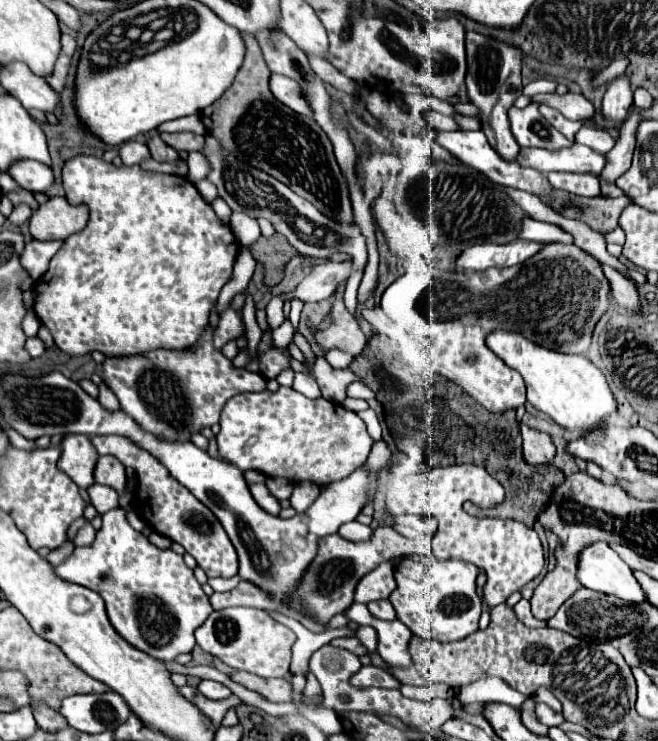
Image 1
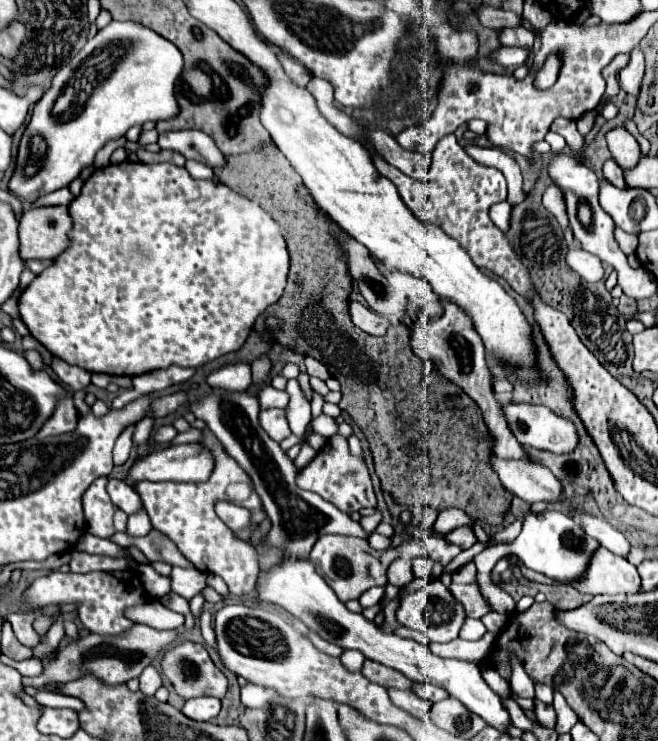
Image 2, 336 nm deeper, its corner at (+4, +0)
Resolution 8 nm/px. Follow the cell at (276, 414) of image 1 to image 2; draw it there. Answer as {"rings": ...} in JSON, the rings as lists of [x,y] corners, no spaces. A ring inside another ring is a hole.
{"rings":[[[202,443],[172,445],[164,451],[152,453],[136,461],[126,477],[126,481],[188,481],[200,483],[208,481],[214,471],[214,455]]]}

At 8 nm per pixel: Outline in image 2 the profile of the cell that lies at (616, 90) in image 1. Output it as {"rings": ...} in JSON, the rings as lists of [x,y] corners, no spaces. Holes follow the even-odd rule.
{"rings":[[[614,127],[612,131],[608,131],[606,141],[612,157],[622,169],[634,167],[634,163],[640,159],[640,145],[624,127]]]}

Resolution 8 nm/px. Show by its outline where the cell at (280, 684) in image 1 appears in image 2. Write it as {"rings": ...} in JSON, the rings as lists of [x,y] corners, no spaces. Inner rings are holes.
{"rings":[[[182,643],[164,653],[162,673],[184,699],[212,695],[222,699],[228,687],[224,673],[212,663],[208,651],[198,643]]]}

